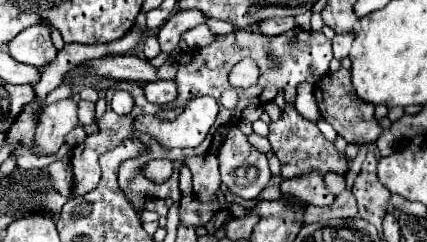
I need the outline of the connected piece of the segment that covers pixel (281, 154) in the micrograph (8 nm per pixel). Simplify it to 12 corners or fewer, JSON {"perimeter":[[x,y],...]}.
{"perimeter":[[294,104],[270,122],[280,180],[346,174],[348,162]]}

